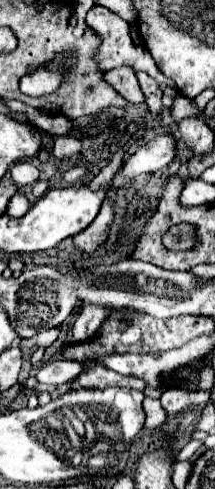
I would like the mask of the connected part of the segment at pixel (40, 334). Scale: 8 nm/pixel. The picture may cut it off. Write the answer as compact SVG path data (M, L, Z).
M59 327L46 330L43 329L43 331L38 331L33 337L24 339L21 346L25 348L31 348L35 346L43 346L44 348L47 348L57 340L59 332Z

